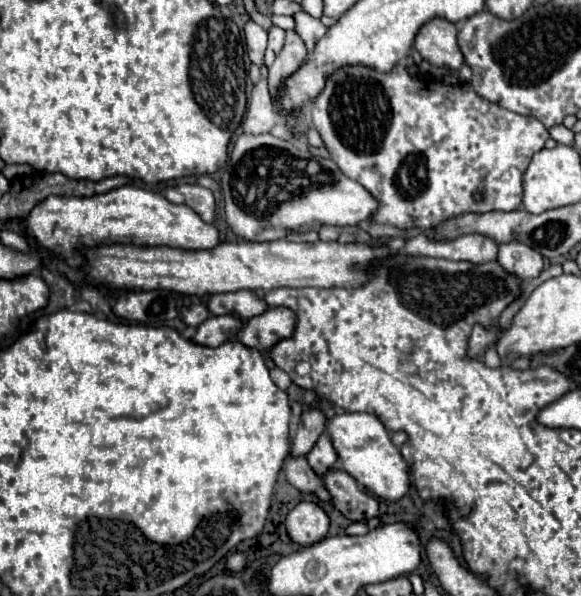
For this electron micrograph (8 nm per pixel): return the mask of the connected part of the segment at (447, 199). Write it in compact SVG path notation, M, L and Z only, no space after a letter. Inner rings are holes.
M350 66L334 74L324 92L312 102L312 122L338 168L378 200L372 222L396 226L398 230L434 228L434 224L442 224L450 216L462 216L462 212L520 210L522 176L530 158L548 140L548 130L538 118L522 116L484 100L470 84L446 86L442 82L414 80L404 66L396 66L390 74L362 66ZM476 190L486 192L484 202L474 202L472 194Z

